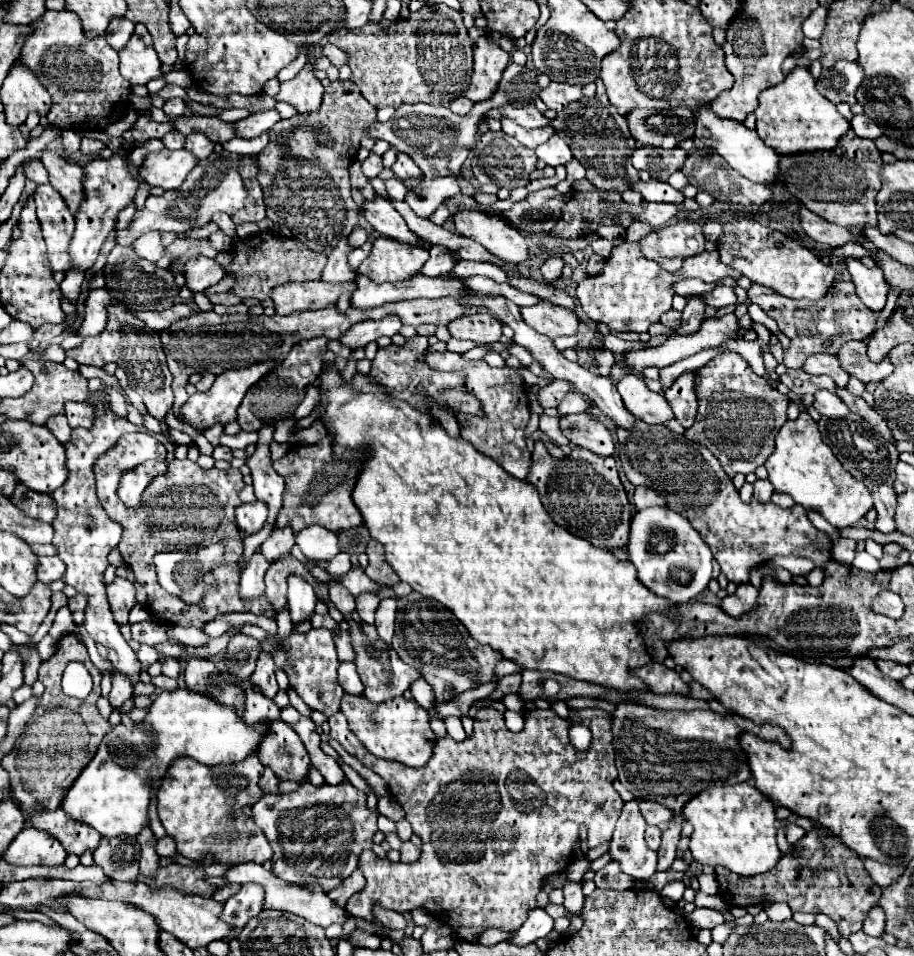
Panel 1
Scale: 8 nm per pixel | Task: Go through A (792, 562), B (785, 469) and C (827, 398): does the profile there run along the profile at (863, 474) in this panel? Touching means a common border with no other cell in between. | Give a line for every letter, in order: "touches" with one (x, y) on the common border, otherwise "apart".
A: apart
B: touches (843, 465)
C: touches (835, 418)

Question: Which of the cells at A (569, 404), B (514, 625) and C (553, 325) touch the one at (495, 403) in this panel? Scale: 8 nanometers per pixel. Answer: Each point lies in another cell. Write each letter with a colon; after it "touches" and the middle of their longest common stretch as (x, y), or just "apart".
A: apart
B: touches (492, 458)
C: apart

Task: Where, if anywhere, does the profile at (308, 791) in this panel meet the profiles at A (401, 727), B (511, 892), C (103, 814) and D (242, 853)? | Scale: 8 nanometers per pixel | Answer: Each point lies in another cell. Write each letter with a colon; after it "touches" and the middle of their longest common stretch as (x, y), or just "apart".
A: apart
B: touches (360, 855)
C: apart
D: touches (265, 837)

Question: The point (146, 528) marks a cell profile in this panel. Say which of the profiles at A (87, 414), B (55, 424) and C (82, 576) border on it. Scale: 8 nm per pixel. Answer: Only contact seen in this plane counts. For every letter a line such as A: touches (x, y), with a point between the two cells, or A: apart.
A: apart
B: apart
C: touches (101, 504)

